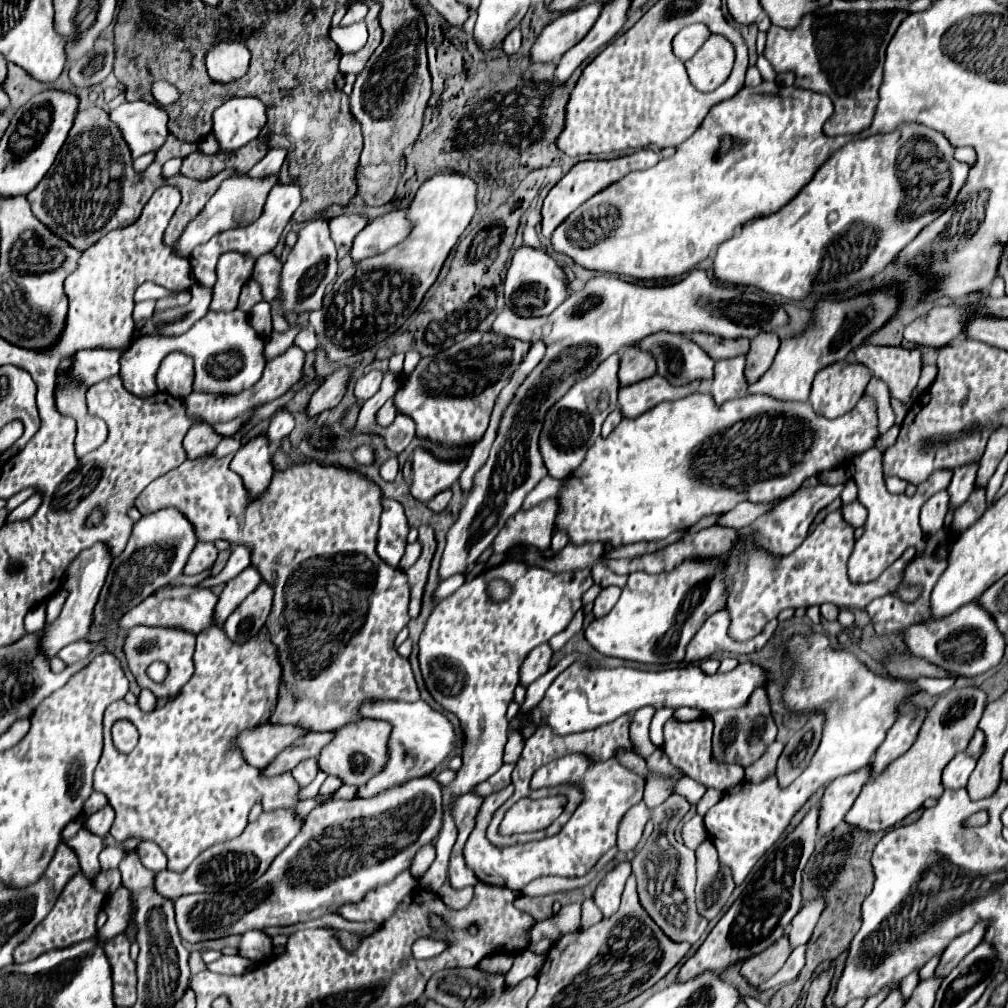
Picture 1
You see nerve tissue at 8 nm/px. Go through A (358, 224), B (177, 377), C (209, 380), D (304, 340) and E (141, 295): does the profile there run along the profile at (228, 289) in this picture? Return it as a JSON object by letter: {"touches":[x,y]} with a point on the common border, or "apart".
{"A":"apart","B":"apart","C":{"touches":[223,310]},"D":"apart","E":"apart"}

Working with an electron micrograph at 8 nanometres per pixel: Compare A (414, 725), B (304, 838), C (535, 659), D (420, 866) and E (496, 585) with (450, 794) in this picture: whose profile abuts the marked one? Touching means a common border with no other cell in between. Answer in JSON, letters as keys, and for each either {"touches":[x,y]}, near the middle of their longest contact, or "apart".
{"A":{"touches":[462,740]},"B":{"touches":[441,815]},"C":{"touches":[526,658]},"D":{"touches":[432,862]},"E":{"touches":[506,583]}}

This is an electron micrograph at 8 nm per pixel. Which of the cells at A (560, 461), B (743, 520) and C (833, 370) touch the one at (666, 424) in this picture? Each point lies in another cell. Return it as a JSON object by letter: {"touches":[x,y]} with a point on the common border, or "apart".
{"A":{"touches":[584,458]},"B":{"touches":[747,502]},"C":{"touches":[837,417]}}

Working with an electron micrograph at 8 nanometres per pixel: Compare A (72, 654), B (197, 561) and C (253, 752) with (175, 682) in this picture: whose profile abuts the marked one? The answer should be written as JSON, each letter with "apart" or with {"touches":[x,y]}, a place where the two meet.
{"A":"apart","B":"apart","C":"apart"}

